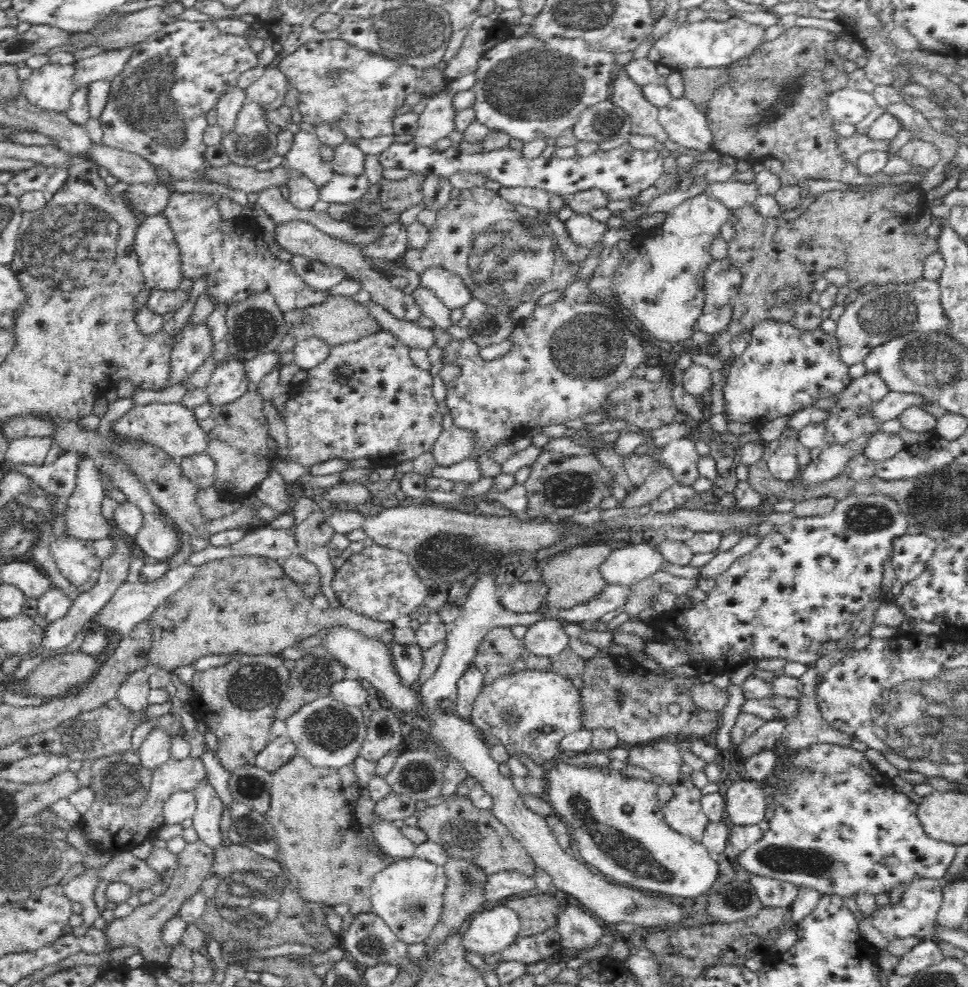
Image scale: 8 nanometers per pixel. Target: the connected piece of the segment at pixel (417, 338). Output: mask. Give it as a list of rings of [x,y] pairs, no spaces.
[[[372,300],[368,304],[368,312],[370,317],[380,325],[382,331],[392,334],[404,346],[428,350],[436,344],[433,329],[418,326],[412,321],[399,320]]]

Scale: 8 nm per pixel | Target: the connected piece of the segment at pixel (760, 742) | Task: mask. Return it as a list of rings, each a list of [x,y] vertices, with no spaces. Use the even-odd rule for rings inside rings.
[[[772,718],[768,722],[765,721],[763,726],[760,726],[745,744],[738,747],[738,752],[744,759],[748,759],[760,750],[777,751],[780,736],[786,730],[787,724],[787,720],[784,718]]]

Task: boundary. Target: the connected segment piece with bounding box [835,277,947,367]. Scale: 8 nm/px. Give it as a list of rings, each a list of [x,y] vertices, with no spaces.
[[[923,277],[902,284],[880,284],[872,292],[860,294],[857,300],[846,306],[837,321],[835,335],[840,343],[842,362],[851,367],[864,362],[874,347],[888,340],[906,334],[940,334],[946,322],[942,313],[939,282]]]

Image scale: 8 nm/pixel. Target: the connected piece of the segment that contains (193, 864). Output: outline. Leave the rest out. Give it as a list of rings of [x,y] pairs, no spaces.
[[[200,839],[194,843],[188,843],[186,849],[178,854],[178,868],[168,879],[167,889],[164,894],[155,896],[152,902],[137,906],[130,915],[123,918],[115,918],[104,927],[104,931],[110,937],[108,950],[114,950],[114,948],[121,948],[122,946],[135,946],[142,953],[146,962],[161,966],[166,964],[166,961],[170,958],[170,951],[167,951],[161,939],[162,925],[173,916],[179,914],[183,902],[189,896],[200,891],[200,884],[206,880],[206,877],[212,871],[216,856],[216,850],[207,846]]]

